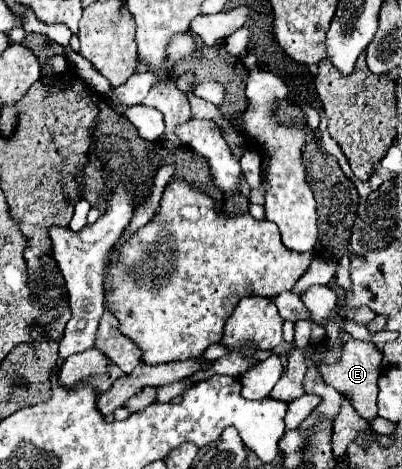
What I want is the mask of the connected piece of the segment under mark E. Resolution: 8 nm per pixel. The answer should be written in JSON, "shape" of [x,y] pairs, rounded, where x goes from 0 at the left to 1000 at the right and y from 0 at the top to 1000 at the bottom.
{"shape":[[[871,716],[856,725],[851,768],[841,776],[791,776],[791,789],[796,789],[801,806],[811,810],[811,819],[831,823],[846,840],[871,849],[876,866],[886,870],[886,878],[900,891],[925,896],[938,887],[940,802],[950,793],[950,765],[953,751],[940,746],[925,729],[881,725]]]}

